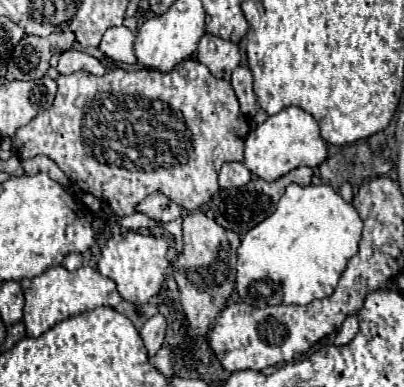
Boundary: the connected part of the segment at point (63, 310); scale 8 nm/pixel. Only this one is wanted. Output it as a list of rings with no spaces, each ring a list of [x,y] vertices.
[[[54,266],[46,270],[44,274],[22,282],[22,290],[26,296],[26,306],[24,306],[24,326],[28,336],[40,336],[46,330],[50,330],[54,324],[78,316],[82,312],[94,310],[98,306],[108,306],[116,308],[122,302],[122,296],[116,290],[116,284],[110,278],[104,278],[98,270],[90,266],[82,266],[74,272],[68,272],[62,266]]]

